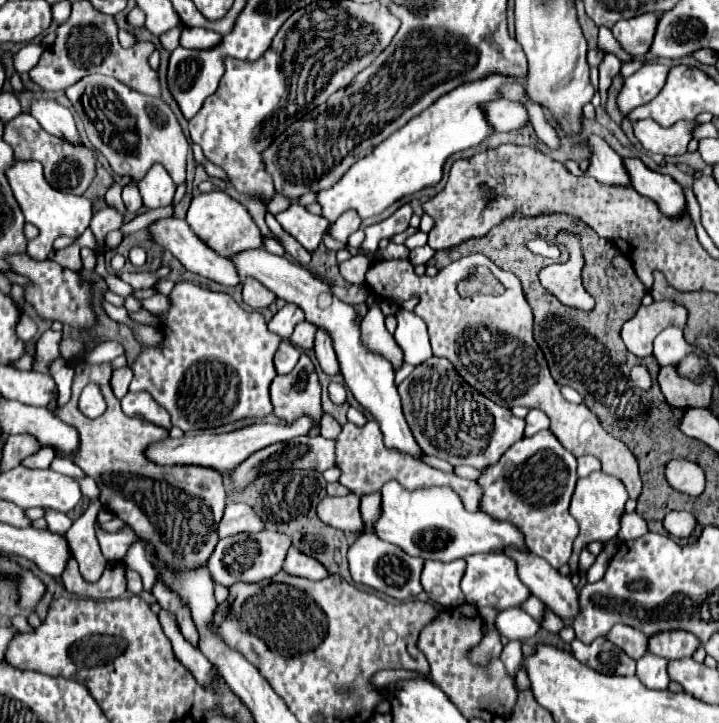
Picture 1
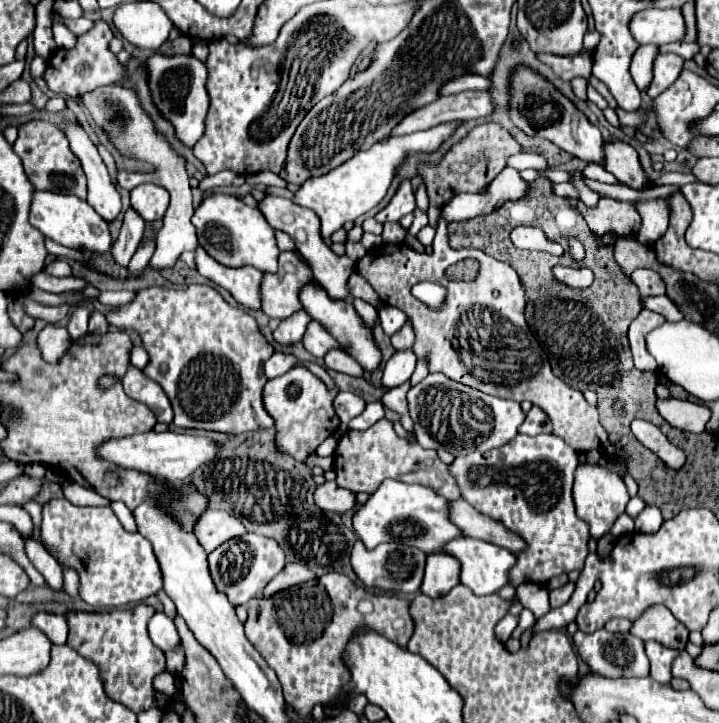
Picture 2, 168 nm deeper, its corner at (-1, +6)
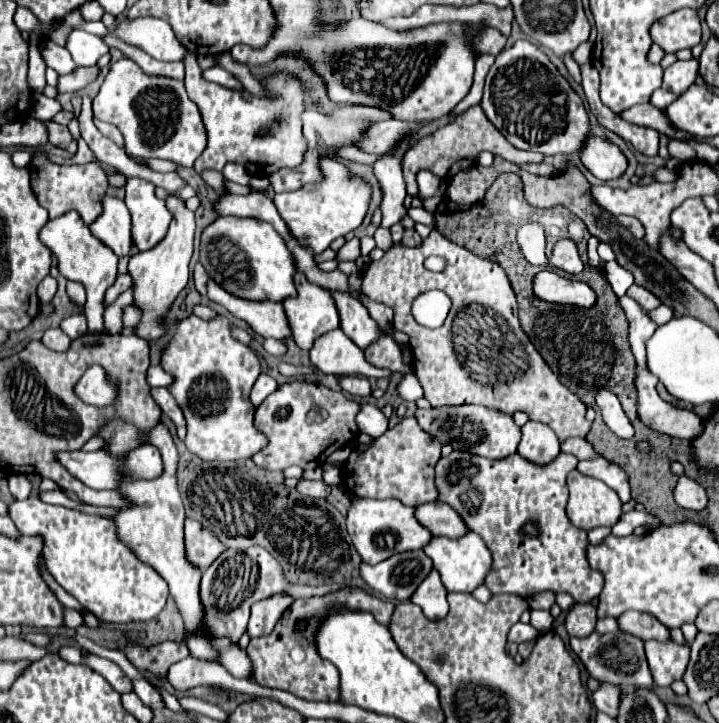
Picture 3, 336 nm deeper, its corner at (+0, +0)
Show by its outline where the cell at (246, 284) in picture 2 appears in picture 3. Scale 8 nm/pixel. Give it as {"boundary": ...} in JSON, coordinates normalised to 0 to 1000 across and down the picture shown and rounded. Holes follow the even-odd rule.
{"boundary":[[[295,385],[289,387],[289,412],[309,420],[328,440],[342,443],[350,451],[350,456],[364,467],[395,470],[403,465],[392,420],[384,420],[378,415],[362,415],[362,420],[328,415],[328,409],[317,409],[317,404],[312,404],[312,398],[306,398]]]}

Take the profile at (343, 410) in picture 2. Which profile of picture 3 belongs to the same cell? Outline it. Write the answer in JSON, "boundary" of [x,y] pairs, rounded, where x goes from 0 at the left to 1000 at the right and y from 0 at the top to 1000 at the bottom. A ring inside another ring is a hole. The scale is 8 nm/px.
{"boundary":[[[501,559],[501,570],[495,573],[495,586],[501,598],[515,600],[520,606],[531,603],[540,595],[540,578],[534,578],[534,573],[517,559]]]}

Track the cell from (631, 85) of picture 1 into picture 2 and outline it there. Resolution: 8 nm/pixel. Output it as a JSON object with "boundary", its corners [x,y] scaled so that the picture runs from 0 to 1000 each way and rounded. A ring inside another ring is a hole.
{"boundary":[[[917,75],[911,83],[911,94],[908,94],[908,113],[900,124],[900,130],[905,136],[914,136],[919,127],[925,127],[947,102],[950,97],[950,86],[953,80],[942,77],[942,75]]]}

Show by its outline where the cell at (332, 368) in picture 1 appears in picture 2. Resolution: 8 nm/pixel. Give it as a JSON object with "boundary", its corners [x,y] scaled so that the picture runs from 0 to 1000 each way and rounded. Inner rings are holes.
{"boundary":[[[460,484],[455,492],[452,492],[452,506],[466,512],[466,515],[477,515],[477,517],[485,517],[485,520],[505,520],[505,509],[499,506],[499,501],[485,492],[483,487],[477,484]]]}

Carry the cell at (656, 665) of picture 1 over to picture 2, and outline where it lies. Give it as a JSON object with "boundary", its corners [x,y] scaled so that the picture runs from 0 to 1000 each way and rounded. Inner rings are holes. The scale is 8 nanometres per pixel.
{"boundary":[[[905,885],[905,888],[897,888],[897,902],[905,916],[905,938],[919,946],[930,946],[933,943],[933,916],[944,907],[944,899],[928,896]]]}

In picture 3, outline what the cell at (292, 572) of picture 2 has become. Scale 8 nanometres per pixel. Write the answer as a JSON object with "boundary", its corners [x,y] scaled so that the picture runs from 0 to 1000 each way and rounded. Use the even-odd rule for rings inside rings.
{"boundary":[[[384,822],[376,824],[373,830],[362,830],[356,835],[350,835],[350,849],[348,849],[348,860],[345,860],[345,877],[348,882],[353,880],[370,880],[378,874],[378,869],[384,866],[387,855],[392,852],[392,846],[409,833],[409,827],[403,822]]]}

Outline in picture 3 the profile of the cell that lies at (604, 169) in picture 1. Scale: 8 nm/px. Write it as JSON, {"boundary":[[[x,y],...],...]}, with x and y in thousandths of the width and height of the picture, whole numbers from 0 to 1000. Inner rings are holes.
{"boundary":[[[718,55],[690,77],[676,105],[670,152],[712,202],[757,216],[804,213],[821,188],[821,169],[809,138],[759,75],[734,55]]]}

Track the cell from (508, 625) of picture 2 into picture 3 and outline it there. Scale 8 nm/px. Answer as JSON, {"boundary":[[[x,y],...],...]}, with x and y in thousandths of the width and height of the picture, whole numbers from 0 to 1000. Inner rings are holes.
{"boundary":[[[718,860],[709,874],[707,874],[707,885],[709,888],[732,888],[732,885],[740,885],[740,882],[748,882],[748,871],[740,869],[737,863],[726,863],[726,860]]]}

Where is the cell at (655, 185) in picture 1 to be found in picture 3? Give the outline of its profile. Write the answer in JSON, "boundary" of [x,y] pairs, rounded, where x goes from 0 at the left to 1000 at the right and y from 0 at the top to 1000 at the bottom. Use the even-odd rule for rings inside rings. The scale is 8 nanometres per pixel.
{"boundary":[[[821,188],[807,210],[809,227],[832,246],[832,249],[857,249],[862,246],[871,232],[873,232],[873,221],[865,213],[865,207],[832,188]]]}

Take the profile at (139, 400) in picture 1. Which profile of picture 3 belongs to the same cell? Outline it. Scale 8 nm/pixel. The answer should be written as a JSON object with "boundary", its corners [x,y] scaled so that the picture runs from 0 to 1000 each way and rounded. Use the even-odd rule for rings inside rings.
{"boundary":[[[211,537],[211,550],[217,550],[217,559],[223,562],[225,573],[231,573],[248,592],[256,589],[256,575],[253,567],[248,564],[245,553],[239,550],[239,545],[231,537]]]}

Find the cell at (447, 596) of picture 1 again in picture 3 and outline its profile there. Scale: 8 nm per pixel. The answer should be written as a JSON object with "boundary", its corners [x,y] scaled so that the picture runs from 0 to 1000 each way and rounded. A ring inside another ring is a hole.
{"boundary":[[[601,788],[590,805],[579,813],[579,819],[573,822],[573,833],[581,835],[590,849],[598,855],[598,858],[612,858],[623,849],[623,833],[620,833],[620,813],[612,802],[612,794],[606,788]]]}

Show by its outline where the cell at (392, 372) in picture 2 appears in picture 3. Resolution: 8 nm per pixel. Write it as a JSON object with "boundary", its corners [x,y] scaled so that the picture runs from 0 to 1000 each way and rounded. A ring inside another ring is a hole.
{"boundary":[[[562,517],[551,534],[551,542],[556,545],[559,553],[581,553],[587,550],[587,537],[579,526],[576,517]]]}

